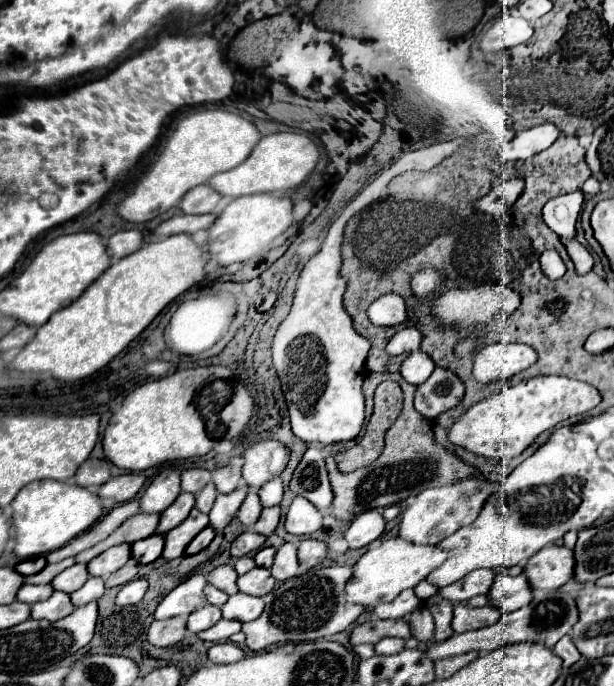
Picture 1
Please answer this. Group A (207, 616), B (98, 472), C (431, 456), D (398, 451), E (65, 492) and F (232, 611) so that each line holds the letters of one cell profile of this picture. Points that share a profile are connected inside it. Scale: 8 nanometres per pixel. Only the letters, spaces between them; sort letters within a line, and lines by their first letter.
A
B
C D
E
F

